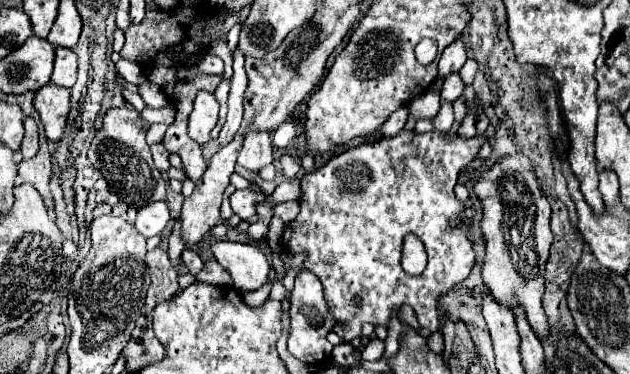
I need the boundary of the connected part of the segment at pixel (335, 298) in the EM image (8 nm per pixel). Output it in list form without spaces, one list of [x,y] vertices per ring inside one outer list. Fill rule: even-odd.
[[[403,129],[393,137],[381,137],[347,149],[341,155],[331,157],[323,167],[299,177],[299,215],[285,225],[281,243],[293,255],[305,253],[305,269],[315,273],[323,283],[325,301],[329,305],[331,317],[335,319],[333,331],[343,341],[361,337],[363,323],[389,327],[393,309],[401,305],[413,307],[423,329],[439,329],[441,295],[469,277],[475,263],[473,243],[457,225],[451,225],[453,217],[463,219],[465,213],[465,205],[455,197],[453,187],[457,183],[457,173],[477,159],[477,153],[485,145],[485,141],[485,133],[475,133],[467,139],[459,133],[447,131],[417,133],[415,129]],[[407,233],[417,235],[425,243],[429,255],[425,271],[417,277],[405,273],[401,267],[401,249]],[[341,323],[347,323],[349,329],[341,329]]]

